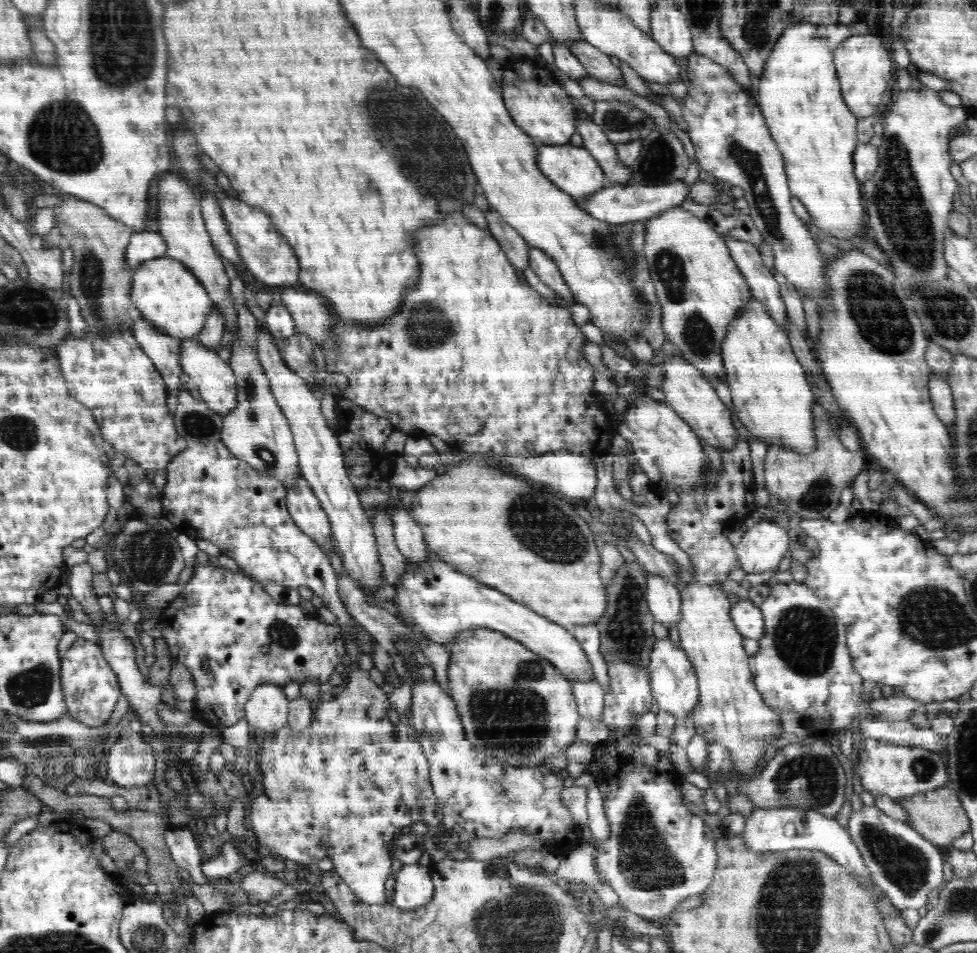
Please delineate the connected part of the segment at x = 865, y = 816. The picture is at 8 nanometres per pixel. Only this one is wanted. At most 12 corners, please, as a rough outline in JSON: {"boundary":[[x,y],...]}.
{"boundary":[[876,806],[845,829],[873,884],[923,910],[946,883],[944,856]]}

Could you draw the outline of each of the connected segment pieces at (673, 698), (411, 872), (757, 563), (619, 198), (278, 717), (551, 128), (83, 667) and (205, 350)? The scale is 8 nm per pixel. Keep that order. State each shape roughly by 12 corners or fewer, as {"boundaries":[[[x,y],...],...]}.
{"boundaries":[[[654,642],[647,666],[654,700],[677,720],[694,714],[699,688],[686,655]],[[404,865],[393,903],[412,910],[434,896],[430,867]],[[774,520],[748,523],[735,547],[747,574],[778,567],[790,538]],[[608,183],[579,198],[592,218],[614,226],[678,207],[690,187]],[[281,685],[257,686],[245,704],[253,730],[276,732],[288,724]],[[506,68],[508,115],[540,144],[570,143],[575,100]],[[97,642],[62,653],[67,715],[98,727],[121,690]],[[181,339],[189,387],[224,416],[237,405],[234,372],[217,349]]]}

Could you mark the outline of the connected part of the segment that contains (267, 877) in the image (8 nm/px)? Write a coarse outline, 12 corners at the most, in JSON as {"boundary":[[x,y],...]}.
{"boundary":[[262,869],[239,886],[251,901],[264,904],[278,896],[285,880]]}

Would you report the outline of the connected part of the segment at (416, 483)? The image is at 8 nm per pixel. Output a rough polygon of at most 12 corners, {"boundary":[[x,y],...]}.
{"boundary":[[405,454],[396,458],[387,486],[399,487],[408,496],[439,469],[410,466]]}

